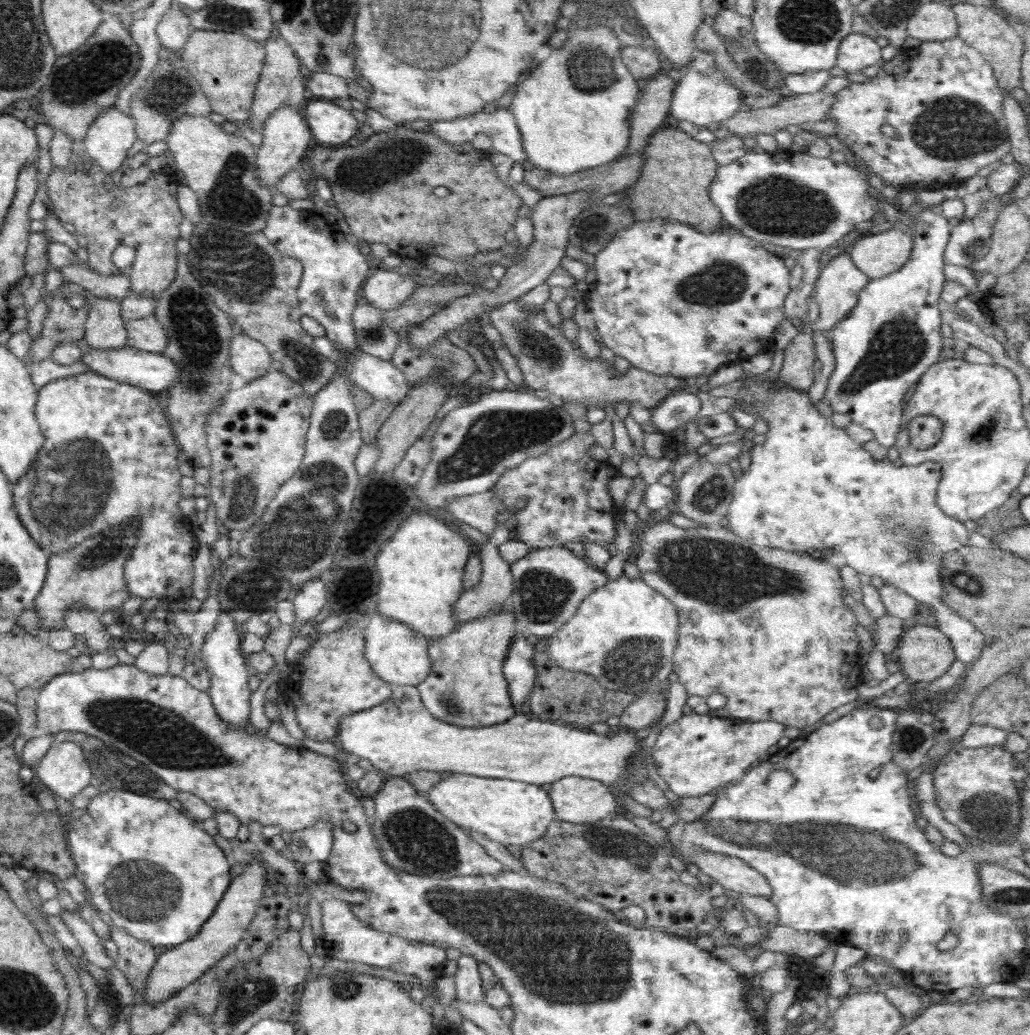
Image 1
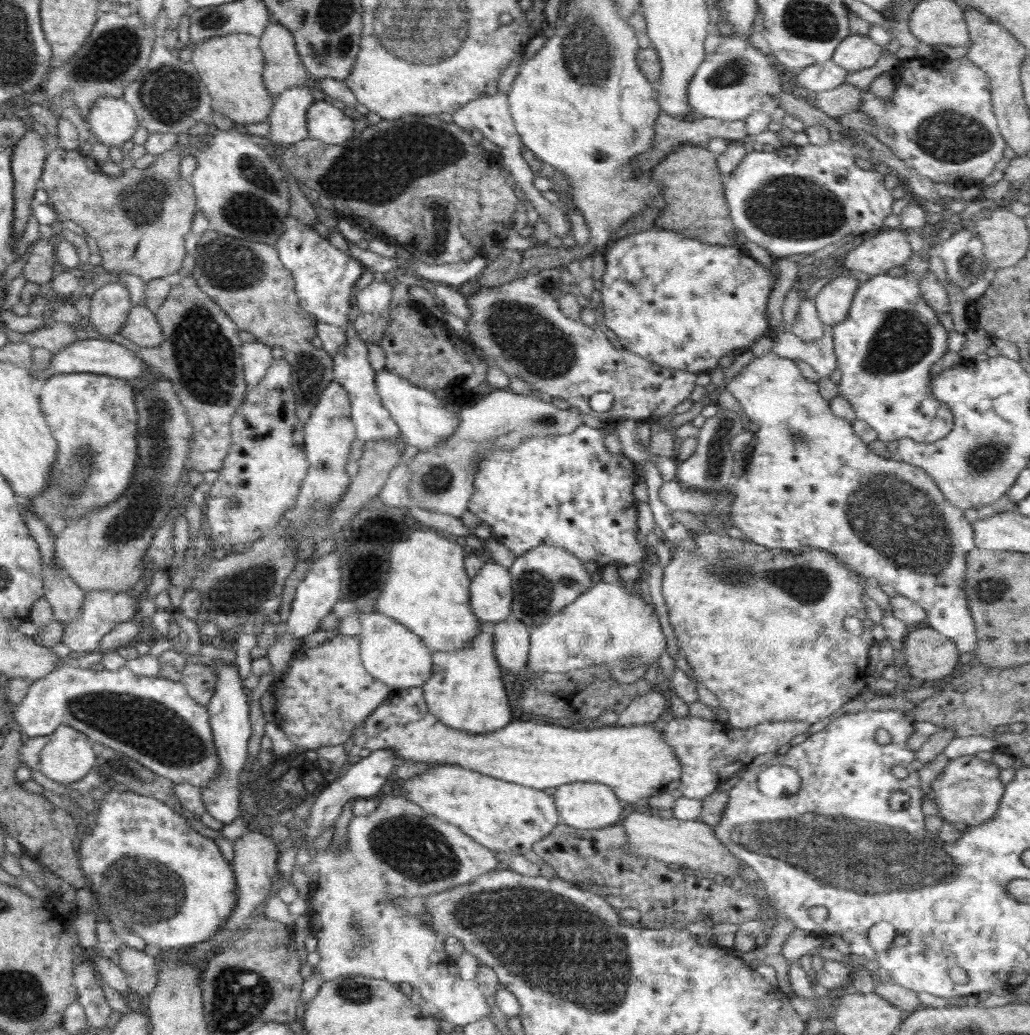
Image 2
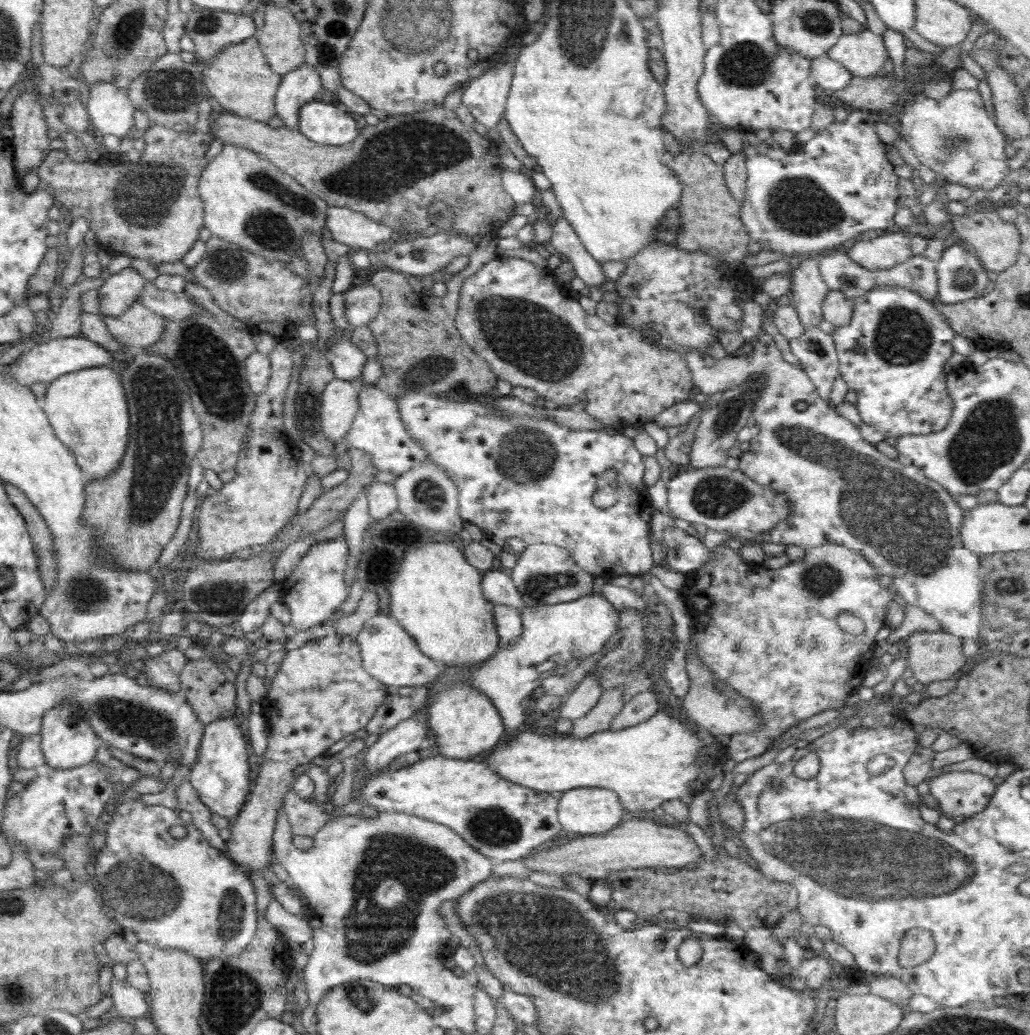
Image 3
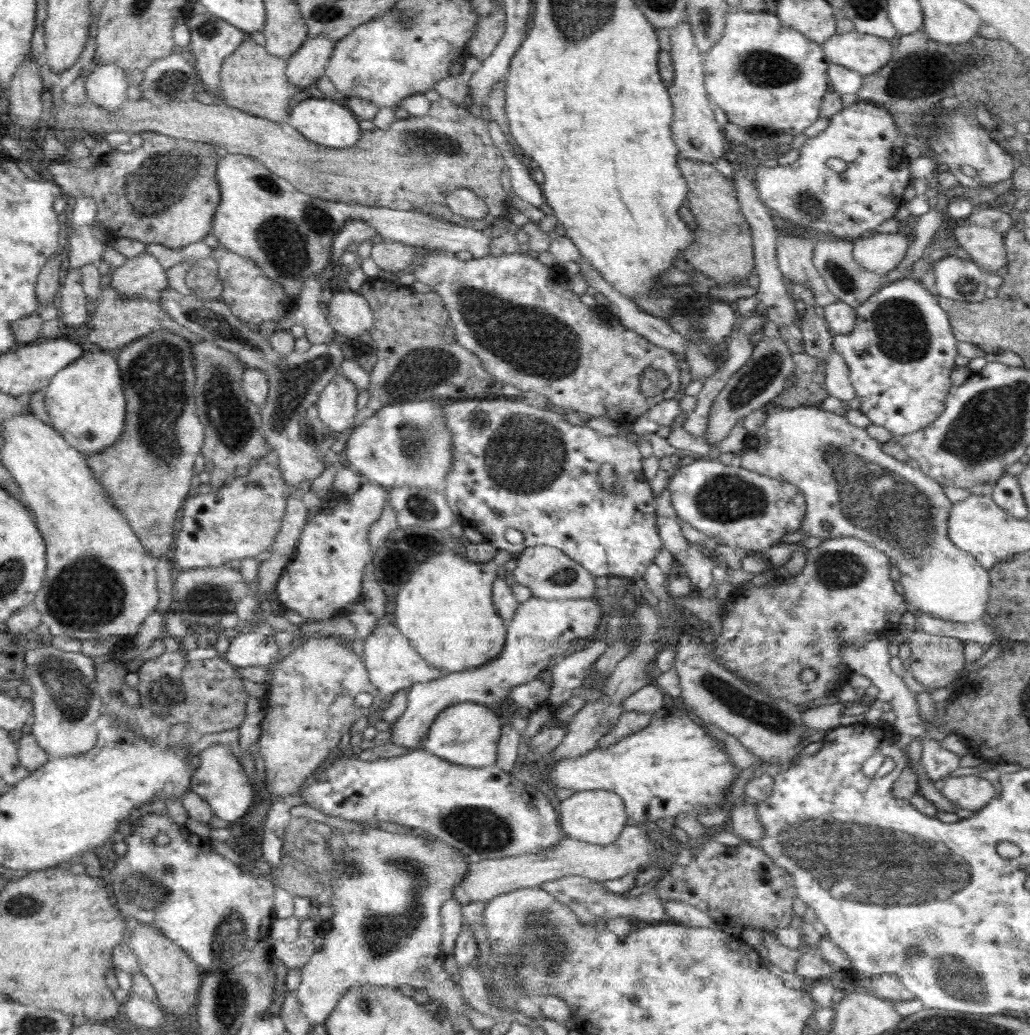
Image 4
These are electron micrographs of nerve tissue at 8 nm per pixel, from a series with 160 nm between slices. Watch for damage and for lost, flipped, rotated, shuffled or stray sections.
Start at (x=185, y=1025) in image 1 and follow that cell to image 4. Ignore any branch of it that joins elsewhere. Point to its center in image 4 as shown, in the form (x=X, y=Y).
(x=176, y=978)

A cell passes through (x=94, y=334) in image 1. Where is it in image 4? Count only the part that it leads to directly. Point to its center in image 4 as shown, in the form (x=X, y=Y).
(x=144, y=275)

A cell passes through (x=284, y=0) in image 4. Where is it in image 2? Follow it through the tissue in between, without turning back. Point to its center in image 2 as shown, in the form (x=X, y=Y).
(x=285, y=69)

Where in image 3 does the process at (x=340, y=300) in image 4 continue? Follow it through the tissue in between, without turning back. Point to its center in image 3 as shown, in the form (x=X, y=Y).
(x=363, y=301)

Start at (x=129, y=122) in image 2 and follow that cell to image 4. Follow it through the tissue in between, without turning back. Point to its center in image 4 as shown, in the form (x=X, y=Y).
(x=107, y=86)

